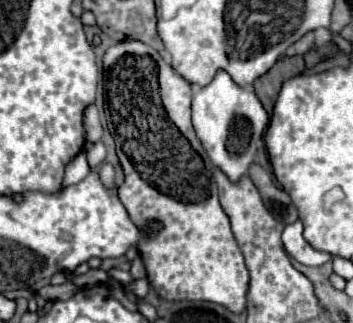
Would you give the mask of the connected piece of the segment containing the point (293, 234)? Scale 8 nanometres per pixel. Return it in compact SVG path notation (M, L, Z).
M297 220L295 224L285 226L283 230L283 246L287 250L287 254L305 264L305 266L321 266L325 262L331 260L331 254L327 252L319 252L315 250L305 238L303 238L303 224Z

